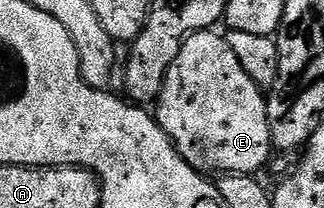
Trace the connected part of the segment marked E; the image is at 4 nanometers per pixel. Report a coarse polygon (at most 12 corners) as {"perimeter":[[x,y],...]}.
{"perimeter":[[217,30],[182,41],[156,118],[197,171],[270,159],[267,96]]}

